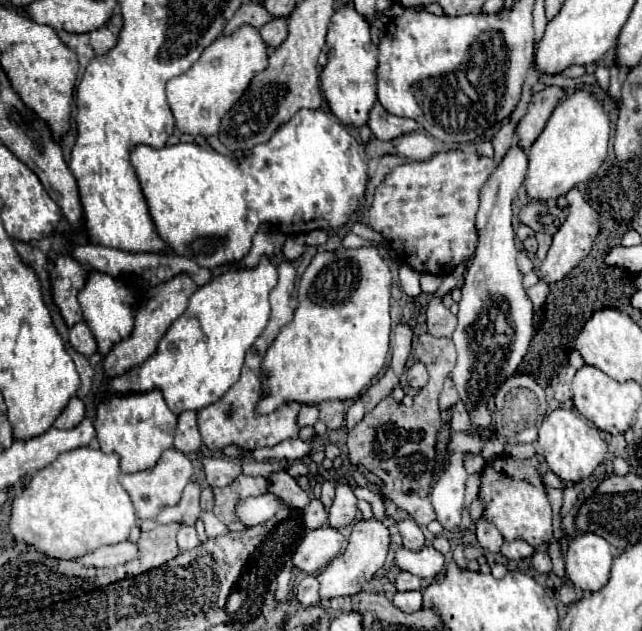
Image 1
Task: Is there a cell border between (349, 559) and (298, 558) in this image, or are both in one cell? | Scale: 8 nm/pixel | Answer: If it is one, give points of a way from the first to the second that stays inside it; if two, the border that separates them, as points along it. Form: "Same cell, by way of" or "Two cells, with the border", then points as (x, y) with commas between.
Two cells, with the border (315, 575), (327, 567), (342, 552), (347, 542), (347, 535)

